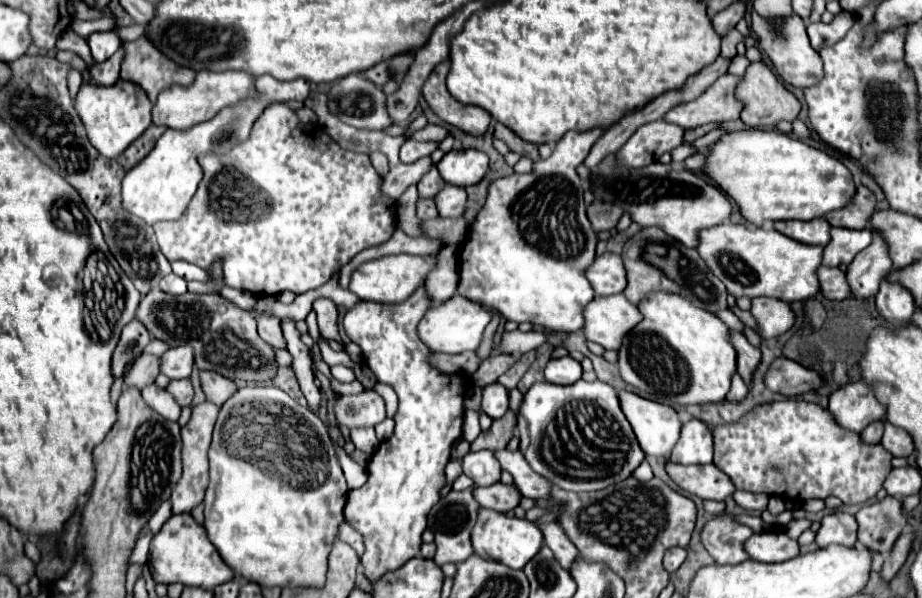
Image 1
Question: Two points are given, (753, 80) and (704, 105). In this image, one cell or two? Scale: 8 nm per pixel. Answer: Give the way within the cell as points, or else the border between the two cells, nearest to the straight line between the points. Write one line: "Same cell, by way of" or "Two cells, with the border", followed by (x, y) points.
Two cells, with the border (739, 121), (740, 115), (744, 110), (744, 102), (736, 97), (735, 90), (740, 81), (742, 81), (743, 76)

